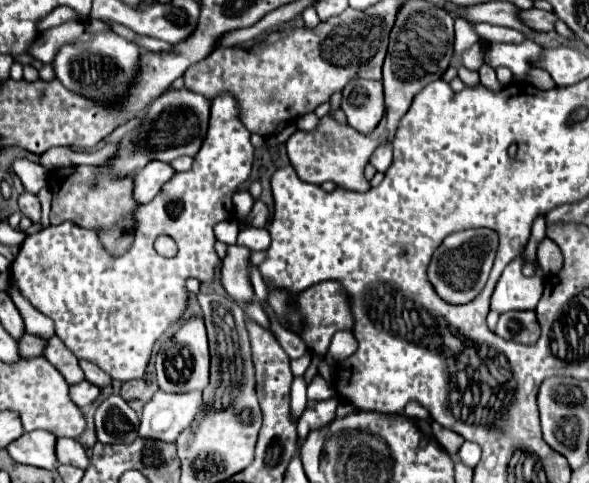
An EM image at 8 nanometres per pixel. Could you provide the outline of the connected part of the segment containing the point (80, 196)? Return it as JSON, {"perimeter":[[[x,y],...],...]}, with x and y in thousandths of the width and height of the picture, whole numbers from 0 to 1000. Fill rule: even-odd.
{"perimeter":[[[188,335],[178,344],[121,344],[83,360],[83,389],[90,398],[87,464],[124,455],[165,480],[185,526],[212,526],[212,518],[219,518],[226,505],[226,460],[219,460],[219,443],[226,443],[236,422],[226,410],[226,364],[199,364]]]}

